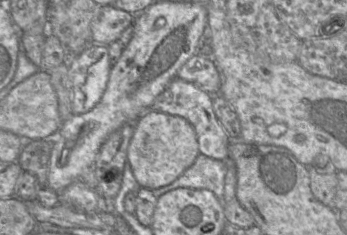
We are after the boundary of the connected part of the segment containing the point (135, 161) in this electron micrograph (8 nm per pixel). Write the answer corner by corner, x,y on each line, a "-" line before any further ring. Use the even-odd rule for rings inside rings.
153,110
137,121
127,150
127,162
141,188
156,190
174,182
200,154
196,133
182,117

